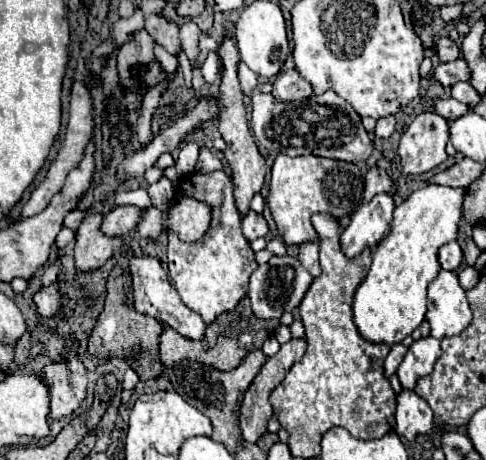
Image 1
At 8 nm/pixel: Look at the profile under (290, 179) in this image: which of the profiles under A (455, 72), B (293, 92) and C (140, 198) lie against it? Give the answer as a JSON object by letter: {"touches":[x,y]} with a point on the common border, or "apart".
{"A":"apart","B":"apart","C":"apart"}

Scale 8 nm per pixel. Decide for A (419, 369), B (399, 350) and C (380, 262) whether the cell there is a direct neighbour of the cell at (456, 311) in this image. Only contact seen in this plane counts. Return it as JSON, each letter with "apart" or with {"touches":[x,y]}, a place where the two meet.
{"A":{"touches":[435,337]},"B":"apart","C":{"touches":[426,292]}}

